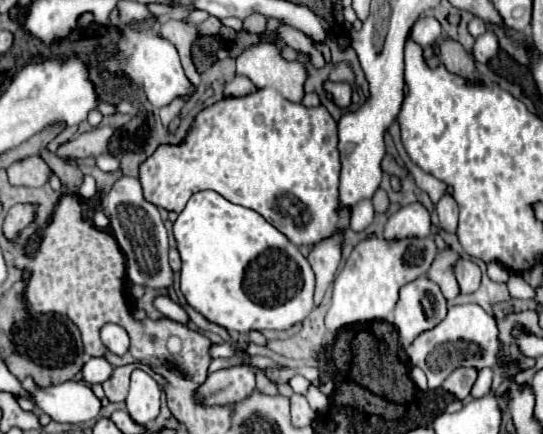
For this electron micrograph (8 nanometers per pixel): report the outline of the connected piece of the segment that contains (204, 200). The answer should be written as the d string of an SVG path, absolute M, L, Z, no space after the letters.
M198 191L194 193L186 207L178 213L176 221L174 221L174 237L176 237L176 243L178 243L178 251L180 251L180 257L182 257L182 271L180 271L180 289L188 301L190 307L194 307L200 315L204 315L210 323L216 323L228 331L238 331L238 333L250 333L250 331L288 331L292 329L294 325L302 323L310 311L314 309L314 287L316 287L316 275L308 263L308 259L300 253L300 249L284 235L280 233L272 223L268 223L260 213L256 213L254 209L248 209L248 207L242 207L242 205L236 205L236 203L230 203L228 199L224 199L220 193L216 191Z

